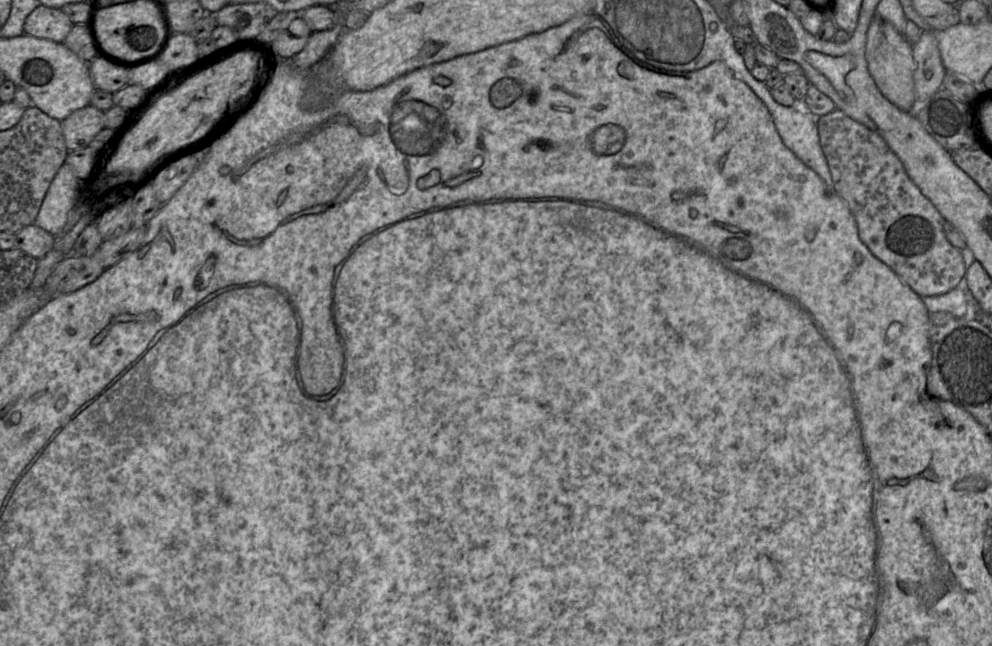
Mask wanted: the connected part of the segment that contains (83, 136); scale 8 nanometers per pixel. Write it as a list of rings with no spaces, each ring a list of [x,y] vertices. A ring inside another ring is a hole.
[[[87,105],[62,120],[61,127],[69,151],[88,147],[96,134],[104,128],[104,111]]]

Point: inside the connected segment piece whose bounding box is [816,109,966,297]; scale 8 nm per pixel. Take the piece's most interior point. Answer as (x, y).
(901, 227)

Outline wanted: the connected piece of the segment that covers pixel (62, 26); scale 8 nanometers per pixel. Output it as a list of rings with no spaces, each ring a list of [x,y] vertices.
[[[41,4],[26,18],[24,33],[36,38],[63,43],[73,25],[61,9]]]

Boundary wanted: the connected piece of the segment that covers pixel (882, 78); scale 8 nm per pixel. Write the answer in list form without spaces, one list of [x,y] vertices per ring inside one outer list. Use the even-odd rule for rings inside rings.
[[[874,15],[866,35],[865,59],[868,71],[878,89],[891,103],[902,111],[914,112],[914,73],[916,64],[912,54],[913,45],[888,21]]]

